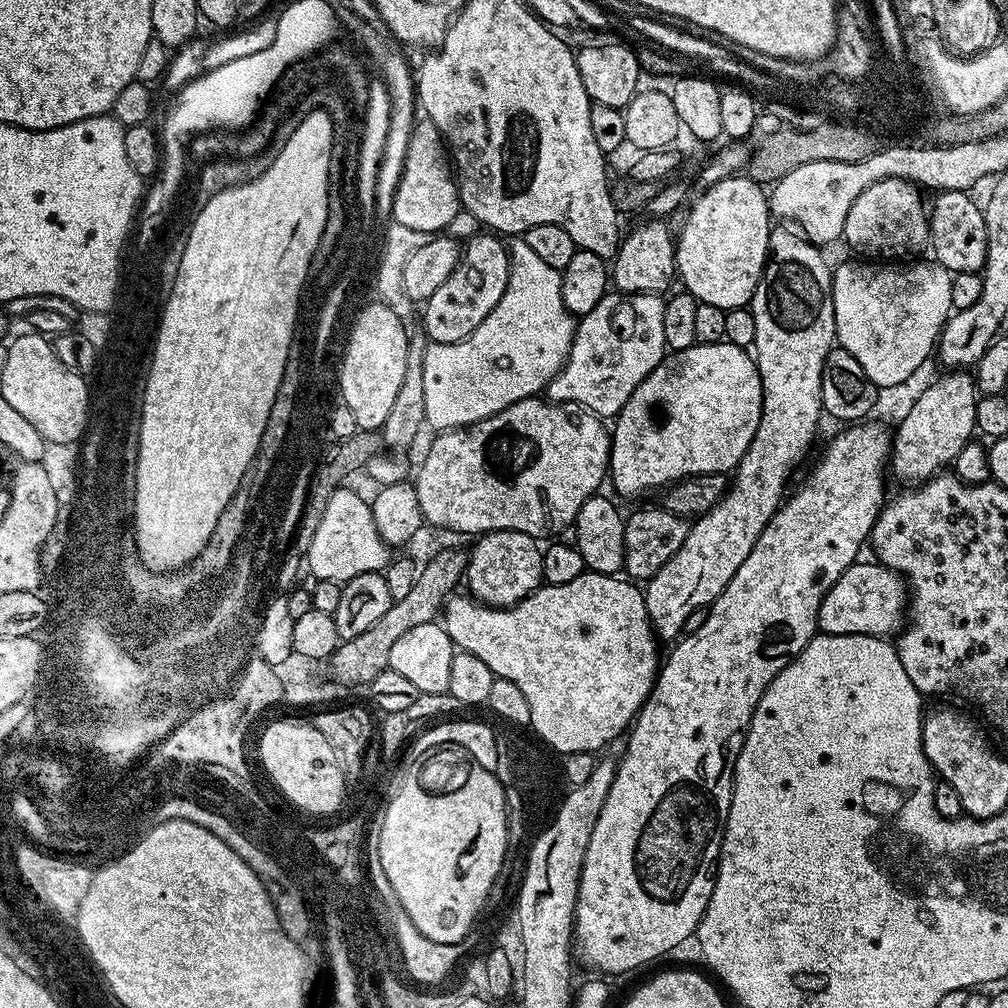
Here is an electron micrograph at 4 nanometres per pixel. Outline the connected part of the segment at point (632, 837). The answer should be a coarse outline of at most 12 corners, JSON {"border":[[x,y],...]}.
{"border":[[853,423],[675,641],[580,871],[574,952],[696,935],[774,678],[886,503]]}

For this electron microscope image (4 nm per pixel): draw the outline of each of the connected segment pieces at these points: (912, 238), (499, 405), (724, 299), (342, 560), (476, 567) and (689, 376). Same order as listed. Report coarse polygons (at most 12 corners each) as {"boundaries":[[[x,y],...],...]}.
{"boundaries":[[[888,177],[855,199],[843,239],[878,258],[929,241],[911,181]],[[506,244],[502,302],[429,343],[427,427],[543,393],[572,349],[560,272]],[[765,189],[699,193],[676,274],[701,304],[747,308],[768,265]],[[348,486],[326,502],[307,571],[343,582],[380,572],[390,549]],[[483,533],[466,560],[467,591],[509,608],[541,587],[537,537]],[[695,344],[611,429],[624,496],[731,473],[764,413],[755,359]]]}

